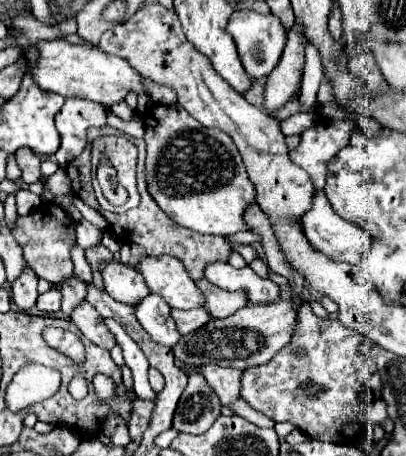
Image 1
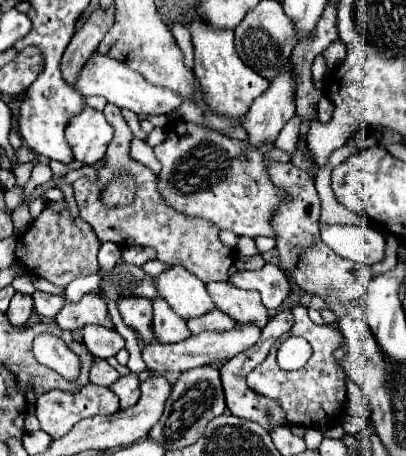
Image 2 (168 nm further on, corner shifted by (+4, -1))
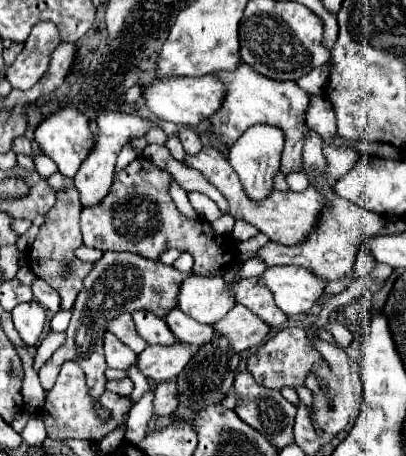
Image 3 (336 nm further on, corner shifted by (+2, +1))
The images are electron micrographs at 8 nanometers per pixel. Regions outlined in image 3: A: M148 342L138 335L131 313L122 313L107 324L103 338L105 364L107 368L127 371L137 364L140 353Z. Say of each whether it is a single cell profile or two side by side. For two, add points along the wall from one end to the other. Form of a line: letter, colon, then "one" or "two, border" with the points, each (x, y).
A: two, border (107, 332), (112, 332), (117, 336), (136, 356)

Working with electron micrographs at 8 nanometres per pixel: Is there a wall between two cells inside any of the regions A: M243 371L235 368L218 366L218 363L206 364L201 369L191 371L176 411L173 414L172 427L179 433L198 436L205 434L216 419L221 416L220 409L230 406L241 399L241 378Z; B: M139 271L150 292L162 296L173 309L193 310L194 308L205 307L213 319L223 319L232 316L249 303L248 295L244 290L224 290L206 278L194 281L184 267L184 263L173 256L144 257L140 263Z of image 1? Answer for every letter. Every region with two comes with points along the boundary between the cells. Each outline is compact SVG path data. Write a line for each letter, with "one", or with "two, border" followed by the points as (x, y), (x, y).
A: two, border (199, 370), (207, 383), (215, 391), (222, 406)
B: two, border (195, 281), (195, 285), (203, 293), (205, 306)

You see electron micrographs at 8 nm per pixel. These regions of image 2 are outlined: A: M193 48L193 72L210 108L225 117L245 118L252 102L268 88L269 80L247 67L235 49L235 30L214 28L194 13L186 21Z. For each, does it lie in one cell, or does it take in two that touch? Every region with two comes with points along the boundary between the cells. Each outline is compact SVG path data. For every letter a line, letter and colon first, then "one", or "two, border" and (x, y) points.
A: one

